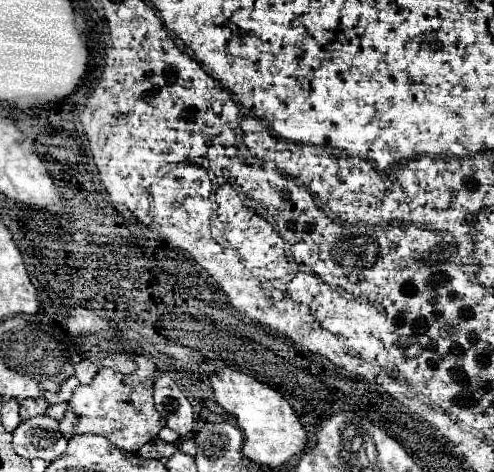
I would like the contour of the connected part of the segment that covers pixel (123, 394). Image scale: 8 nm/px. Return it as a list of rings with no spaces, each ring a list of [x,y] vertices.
[[[137,356],[138,370],[133,374],[121,374],[111,368],[99,368],[91,384],[77,386],[71,400],[67,402],[67,412],[59,422],[59,430],[71,438],[77,434],[99,434],[109,438],[121,450],[137,452],[143,444],[157,438],[159,430],[167,424],[165,418],[157,412],[153,402],[153,372],[155,364]]]

